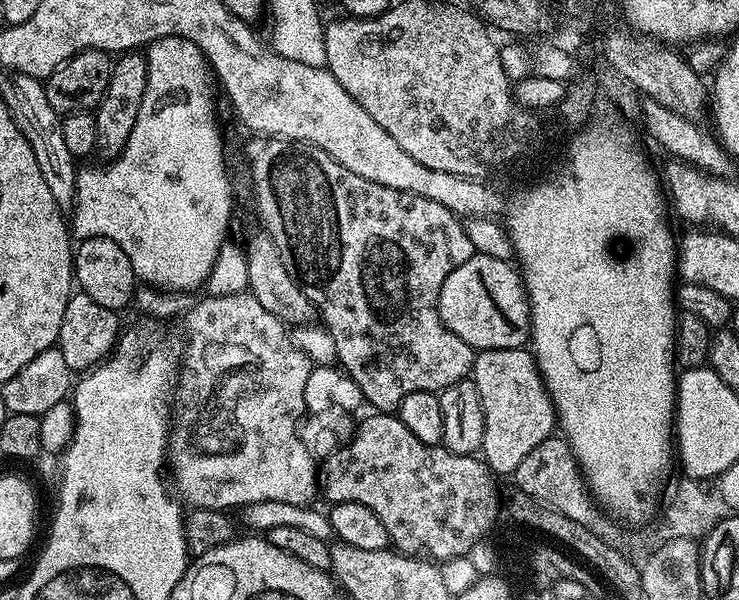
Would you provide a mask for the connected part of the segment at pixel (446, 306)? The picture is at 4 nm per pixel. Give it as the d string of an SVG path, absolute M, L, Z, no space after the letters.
M473 254L469 260L462 262L462 266L458 266L448 275L446 282L442 282L438 305L442 322L471 348L523 348L529 343L532 310L528 306L528 294L521 273L517 269L515 272L511 266L507 260Z

